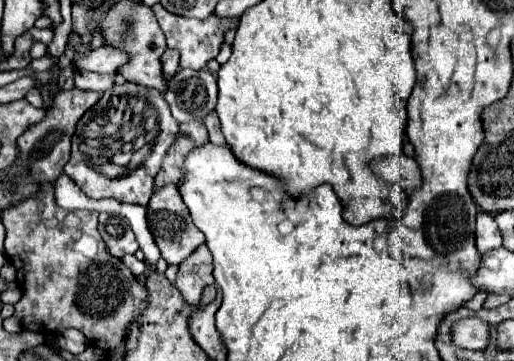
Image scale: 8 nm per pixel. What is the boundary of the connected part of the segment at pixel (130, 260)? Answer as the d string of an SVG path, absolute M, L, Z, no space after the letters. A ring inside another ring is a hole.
M133 254L125 256L125 258L123 258L123 262L131 268L131 272L133 272L135 276L143 276L143 272L145 272L145 268L147 268L147 264L145 264L143 260L137 260Z

